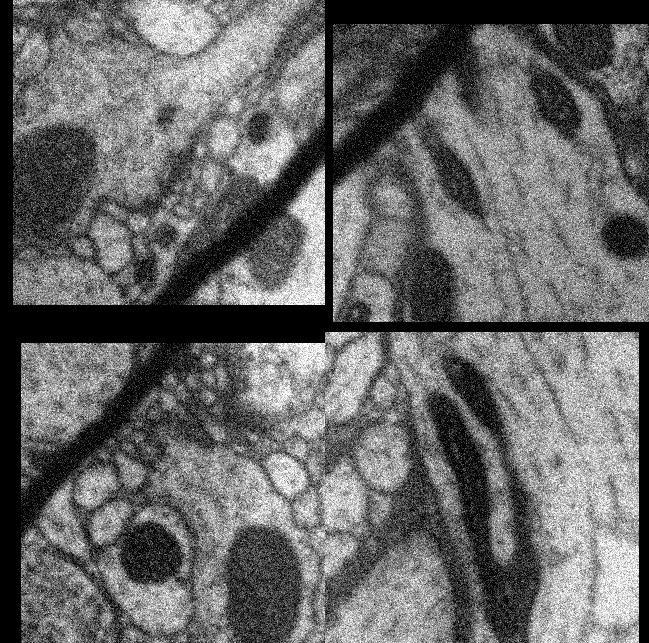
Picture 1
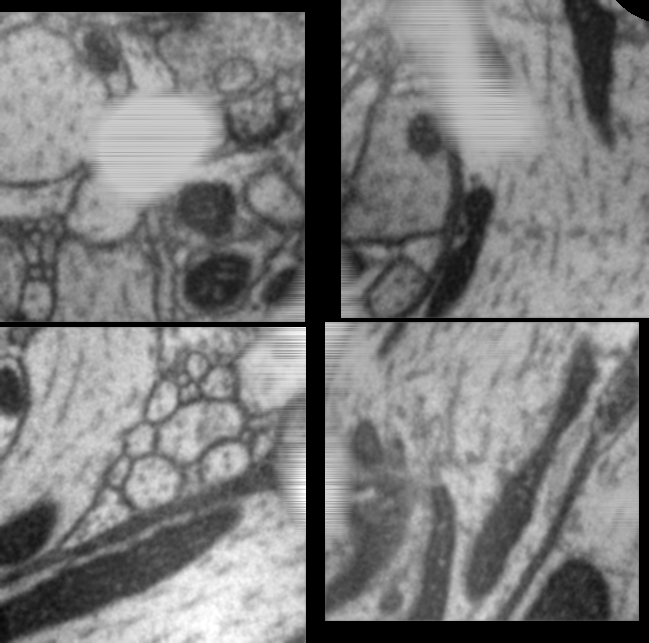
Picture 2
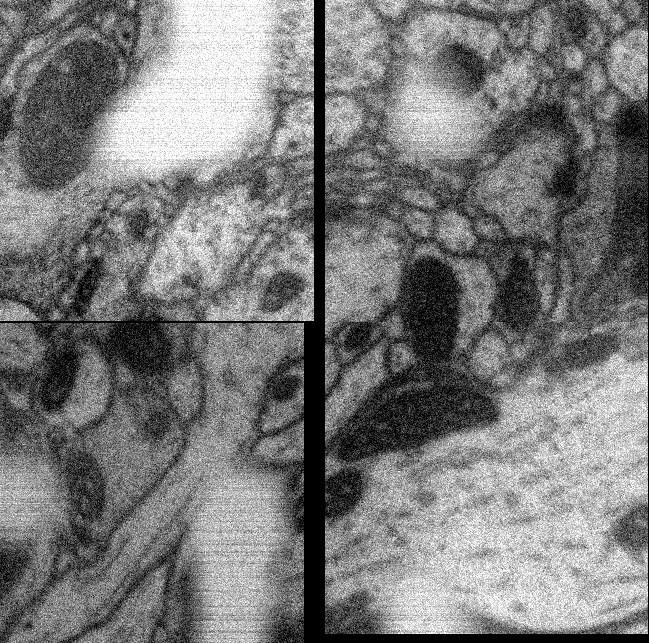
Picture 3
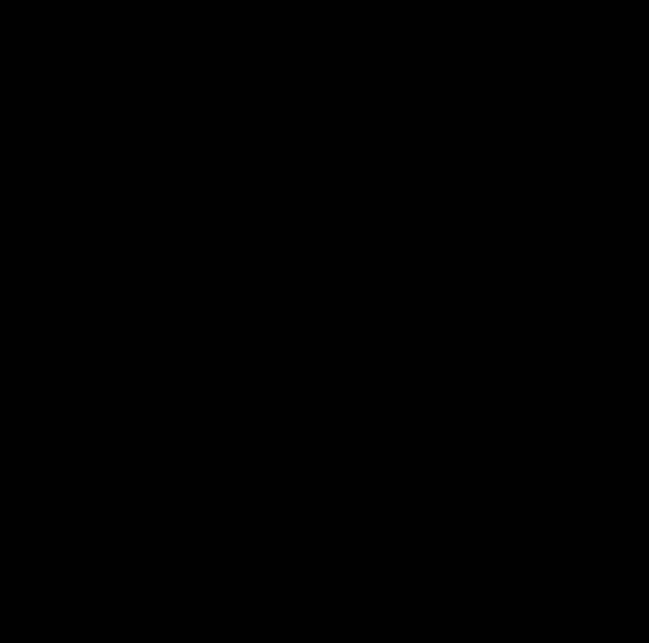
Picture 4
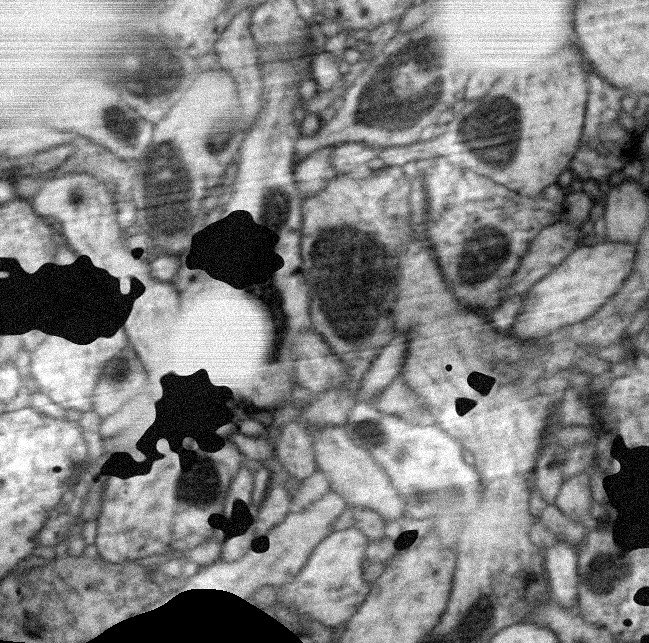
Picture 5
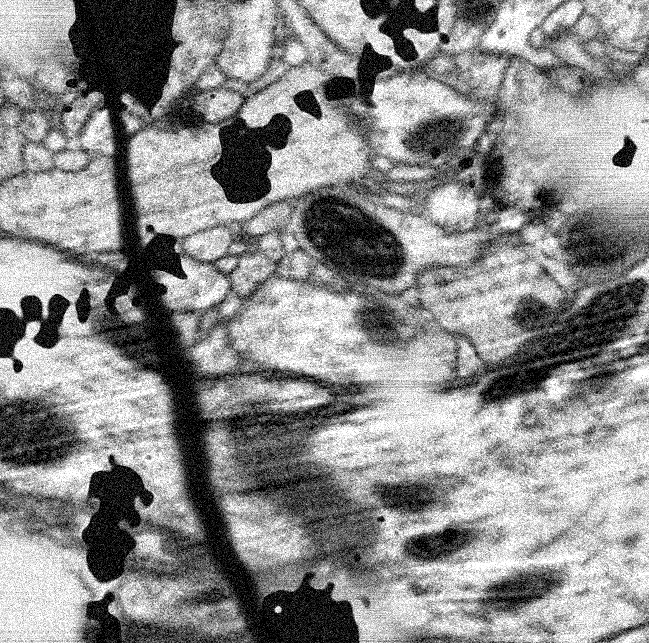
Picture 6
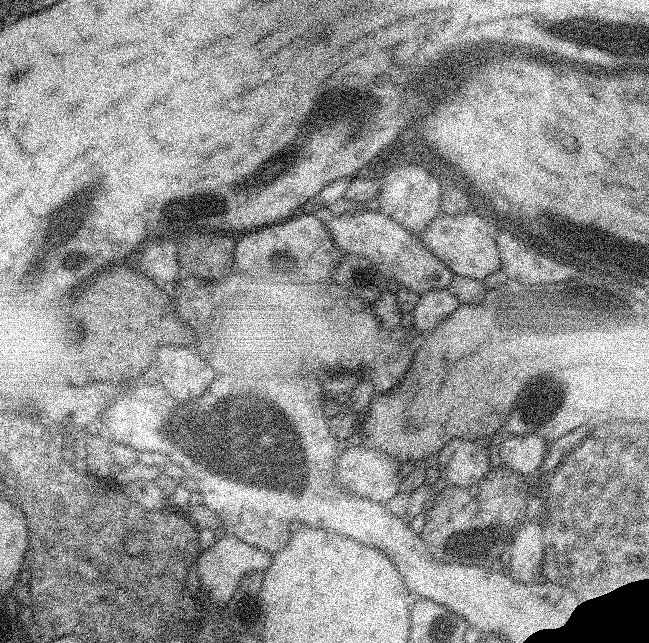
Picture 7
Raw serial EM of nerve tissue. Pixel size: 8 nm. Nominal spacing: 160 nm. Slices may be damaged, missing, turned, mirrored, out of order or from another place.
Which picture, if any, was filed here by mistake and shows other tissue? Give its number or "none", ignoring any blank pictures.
5

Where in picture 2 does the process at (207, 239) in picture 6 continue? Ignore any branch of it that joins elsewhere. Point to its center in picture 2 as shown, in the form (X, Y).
(162, 405)

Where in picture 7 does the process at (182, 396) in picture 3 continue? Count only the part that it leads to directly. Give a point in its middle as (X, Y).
(186, 374)

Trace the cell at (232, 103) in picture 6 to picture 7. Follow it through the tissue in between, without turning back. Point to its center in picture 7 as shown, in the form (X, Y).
(465, 463)

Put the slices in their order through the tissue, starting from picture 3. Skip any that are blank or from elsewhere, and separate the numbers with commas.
3, 1, 7, 2, 6

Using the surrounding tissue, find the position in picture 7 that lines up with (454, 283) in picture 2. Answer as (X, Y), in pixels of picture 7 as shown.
(170, 232)

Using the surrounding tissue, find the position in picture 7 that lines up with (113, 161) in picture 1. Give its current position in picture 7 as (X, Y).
(154, 558)

